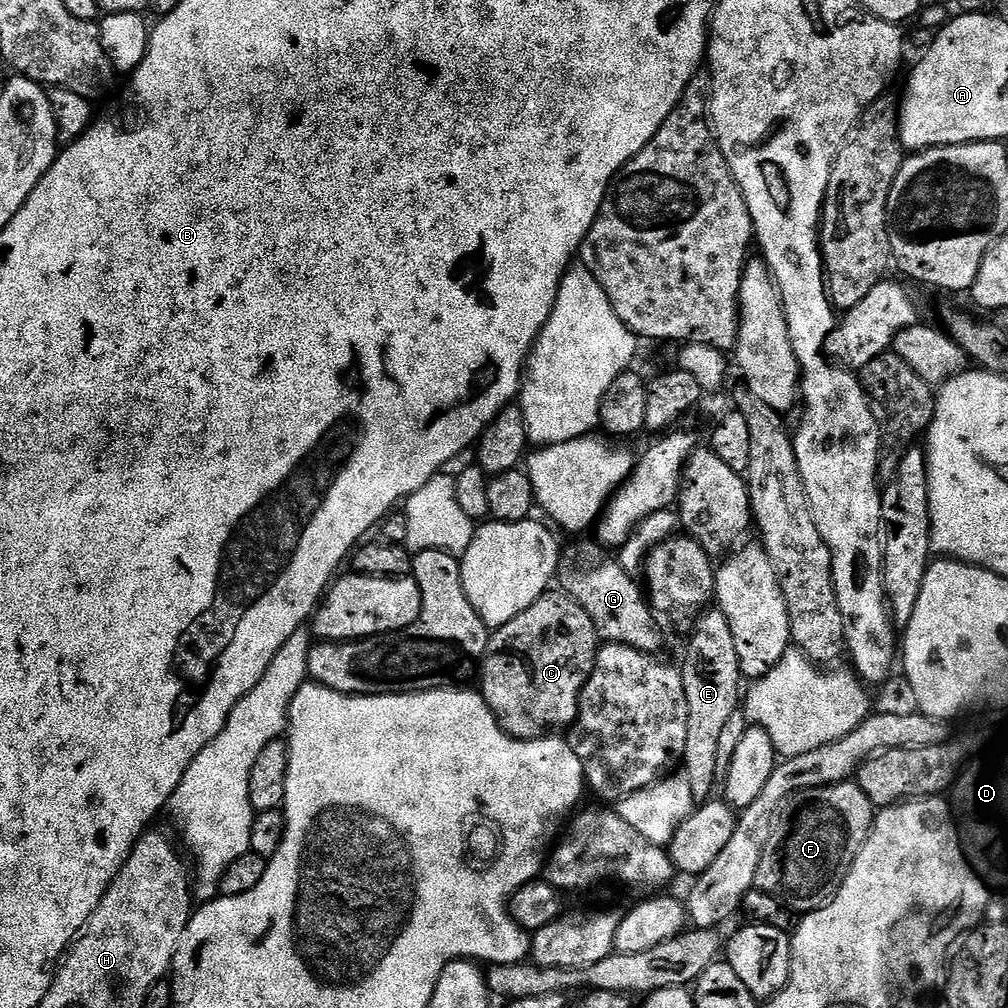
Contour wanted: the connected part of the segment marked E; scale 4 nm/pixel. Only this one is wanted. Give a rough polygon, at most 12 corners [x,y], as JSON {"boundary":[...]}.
{"boundary":[[705,611],[678,664],[688,711],[682,775],[700,802],[742,700],[730,626]]}

